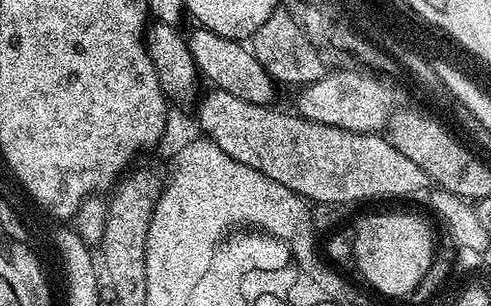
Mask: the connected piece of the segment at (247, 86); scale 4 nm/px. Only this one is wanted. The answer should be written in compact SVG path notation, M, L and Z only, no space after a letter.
M194 27L194 31L187 36L188 48L191 50L193 61L195 61L198 73L205 77L216 88L241 98L245 102L268 107L274 103L276 81L260 65L255 58L252 49L242 41L227 39L227 37L215 34L209 28Z

